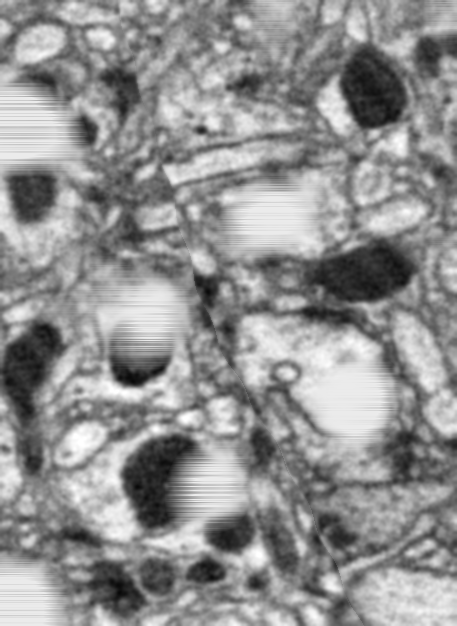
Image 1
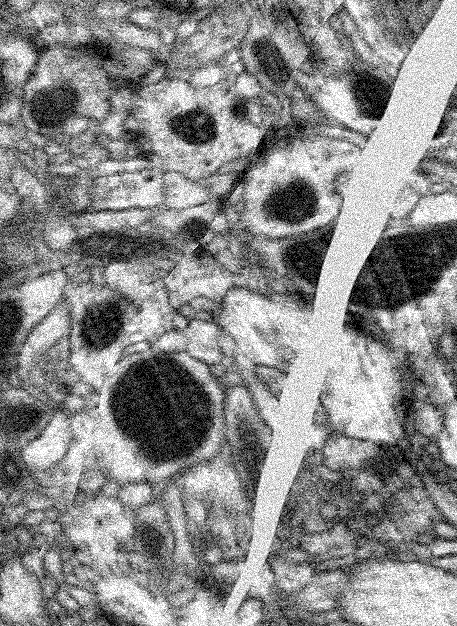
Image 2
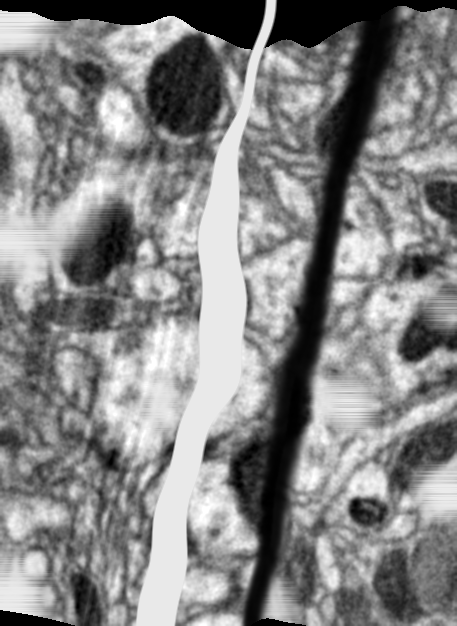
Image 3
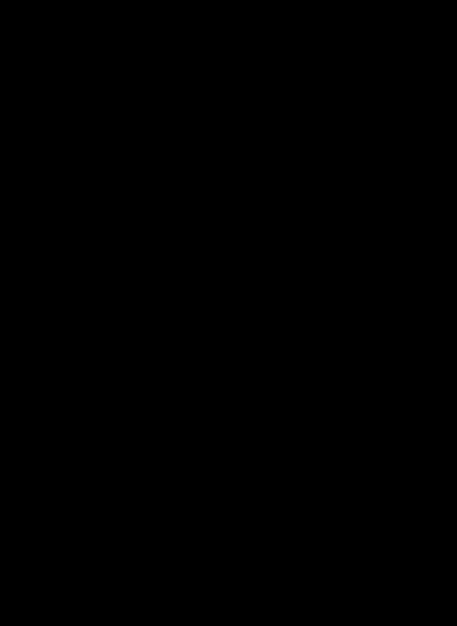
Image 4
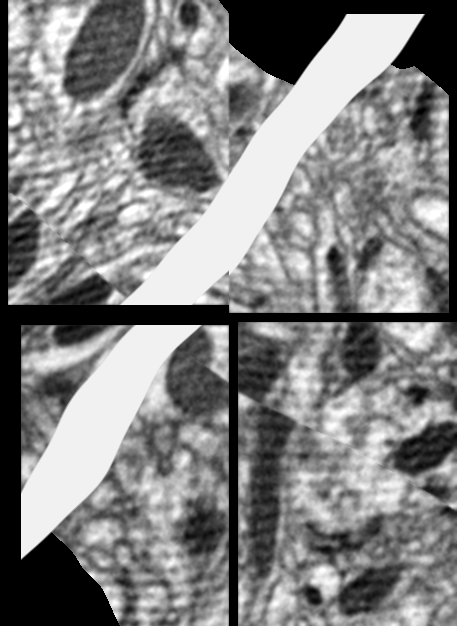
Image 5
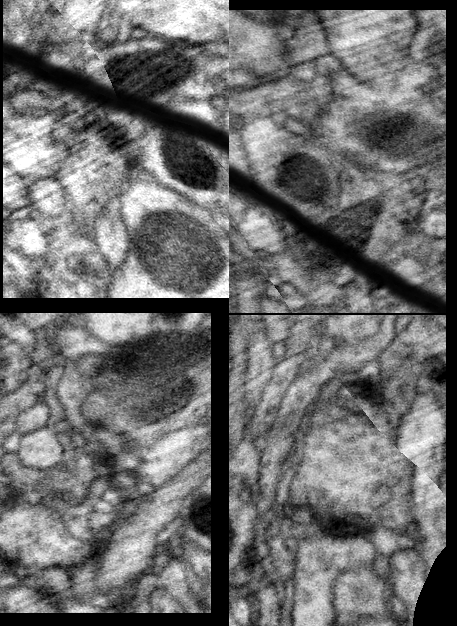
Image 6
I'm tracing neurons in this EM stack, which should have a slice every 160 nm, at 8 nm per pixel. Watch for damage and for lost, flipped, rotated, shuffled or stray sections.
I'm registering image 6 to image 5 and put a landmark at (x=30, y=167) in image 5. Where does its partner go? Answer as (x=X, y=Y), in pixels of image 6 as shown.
(x=231, y=99)

